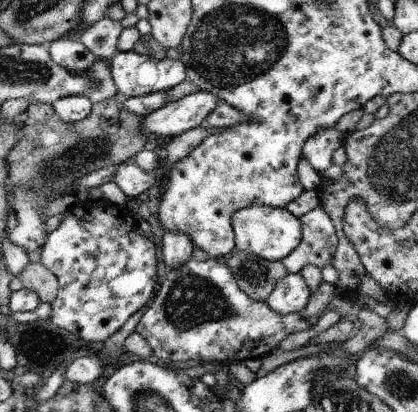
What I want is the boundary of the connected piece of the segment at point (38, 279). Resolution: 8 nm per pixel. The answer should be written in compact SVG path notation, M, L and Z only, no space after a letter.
M28 262L18 276L23 287L36 292L39 300L52 303L58 293L57 277L41 262Z

